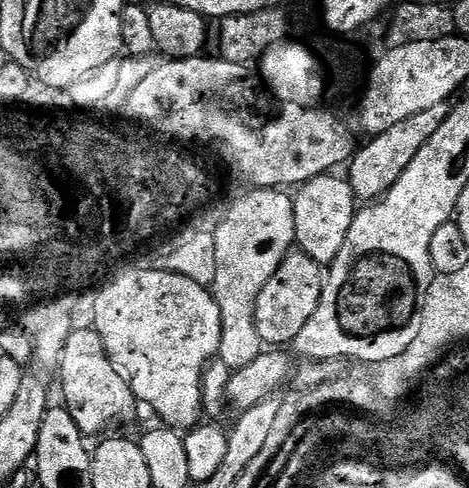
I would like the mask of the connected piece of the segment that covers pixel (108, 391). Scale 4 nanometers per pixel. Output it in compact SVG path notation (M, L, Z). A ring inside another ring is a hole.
M92 326L74 327L73 333L67 338L64 350L61 351L60 372L61 392L65 395L63 407L69 411L71 418L75 418L75 426L79 426L79 430L87 438L93 438L93 436L101 438L112 433L109 432L112 428L127 423L136 414L137 408L139 409L137 395L133 393L133 388L130 386L125 373L111 362L111 358L105 352L103 338L99 338L96 328Z

